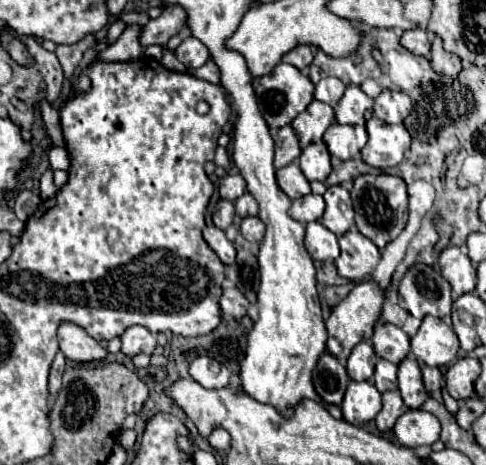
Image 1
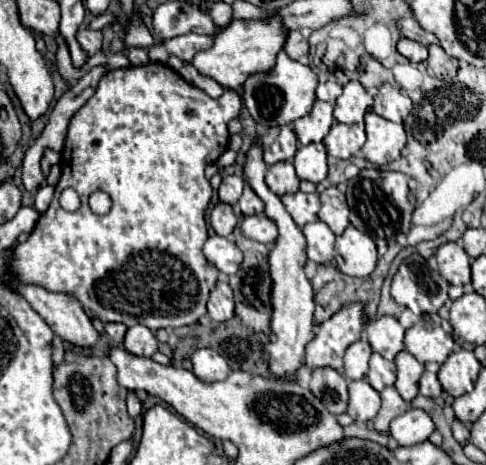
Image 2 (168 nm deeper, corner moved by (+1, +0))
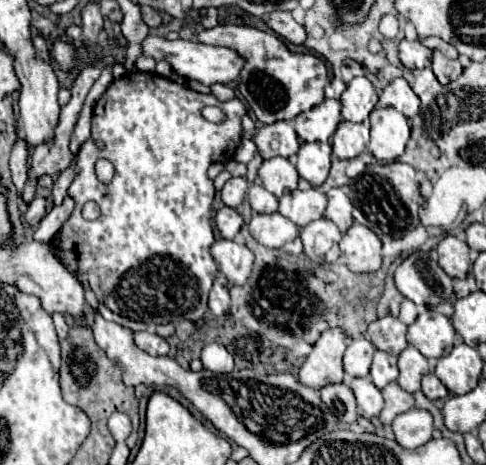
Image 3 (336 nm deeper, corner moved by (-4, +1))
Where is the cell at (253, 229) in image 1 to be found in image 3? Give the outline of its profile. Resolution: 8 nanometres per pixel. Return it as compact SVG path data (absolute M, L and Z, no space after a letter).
M254 213L248 229L258 243L272 249L282 247L286 241L292 241L300 233L300 229L280 213L270 213L270 215Z

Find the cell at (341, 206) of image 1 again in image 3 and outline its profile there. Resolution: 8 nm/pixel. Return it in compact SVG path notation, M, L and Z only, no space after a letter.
M336 187L336 189L330 189L326 193L326 197L328 197L328 207L326 207L324 217L334 221L338 225L338 229L342 233L346 233L348 227L354 223L354 219L352 219L352 203L350 203L348 195L340 187Z

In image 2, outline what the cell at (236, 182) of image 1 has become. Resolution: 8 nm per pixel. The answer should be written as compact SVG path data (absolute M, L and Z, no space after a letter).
M225 176L221 186L219 186L219 200L225 202L225 204L237 204L237 200L241 198L241 192L243 192L243 178L241 176Z

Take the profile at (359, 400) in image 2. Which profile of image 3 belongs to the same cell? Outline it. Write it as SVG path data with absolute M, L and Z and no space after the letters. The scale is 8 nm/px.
M360 377L360 379L352 379L350 381L350 389L356 395L356 403L358 403L358 415L372 419L376 417L382 407L384 407L384 399L380 389L372 383L370 377Z

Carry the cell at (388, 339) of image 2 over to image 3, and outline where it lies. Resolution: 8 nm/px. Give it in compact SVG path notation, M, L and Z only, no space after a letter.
M392 315L376 319L368 325L368 339L376 345L376 349L386 351L390 355L400 355L406 349L406 325Z

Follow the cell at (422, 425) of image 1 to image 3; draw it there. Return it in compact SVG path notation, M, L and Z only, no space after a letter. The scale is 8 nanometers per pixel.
M410 409L402 415L398 415L392 423L396 441L406 447L406 449L416 449L420 445L424 445L426 441L432 439L432 415L424 409Z

